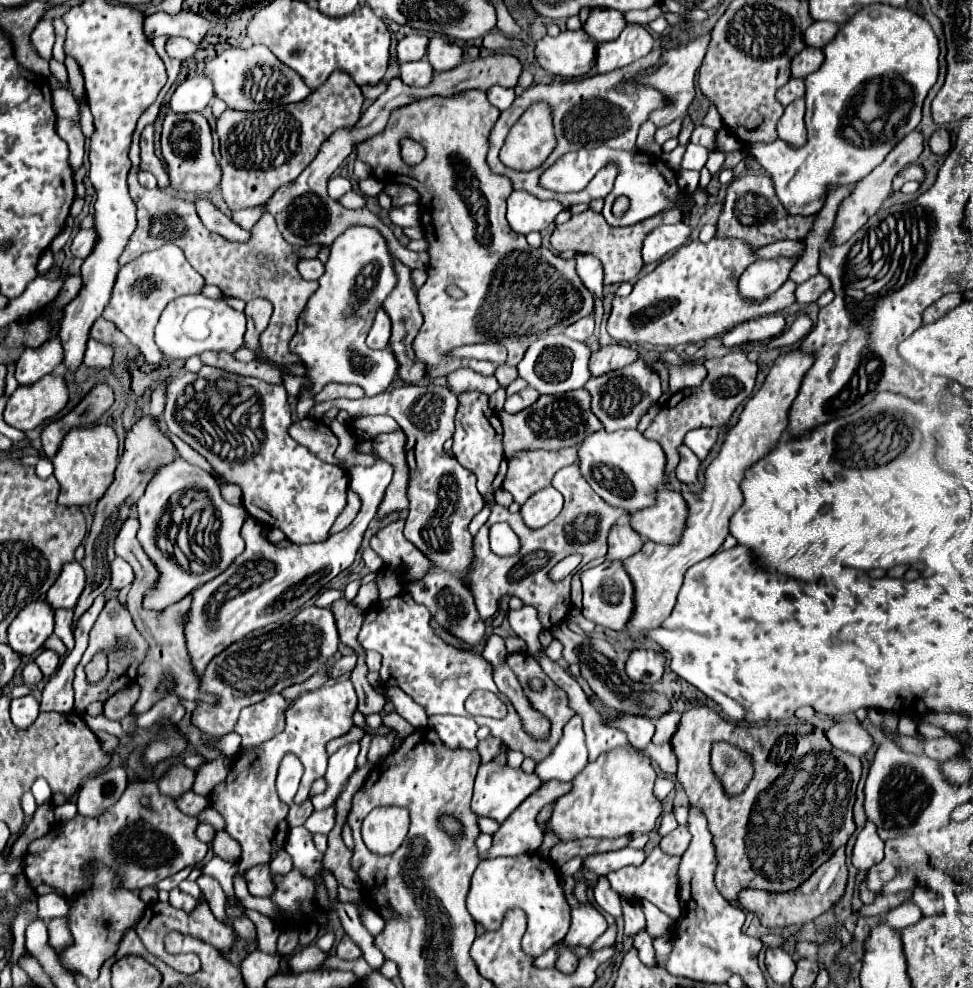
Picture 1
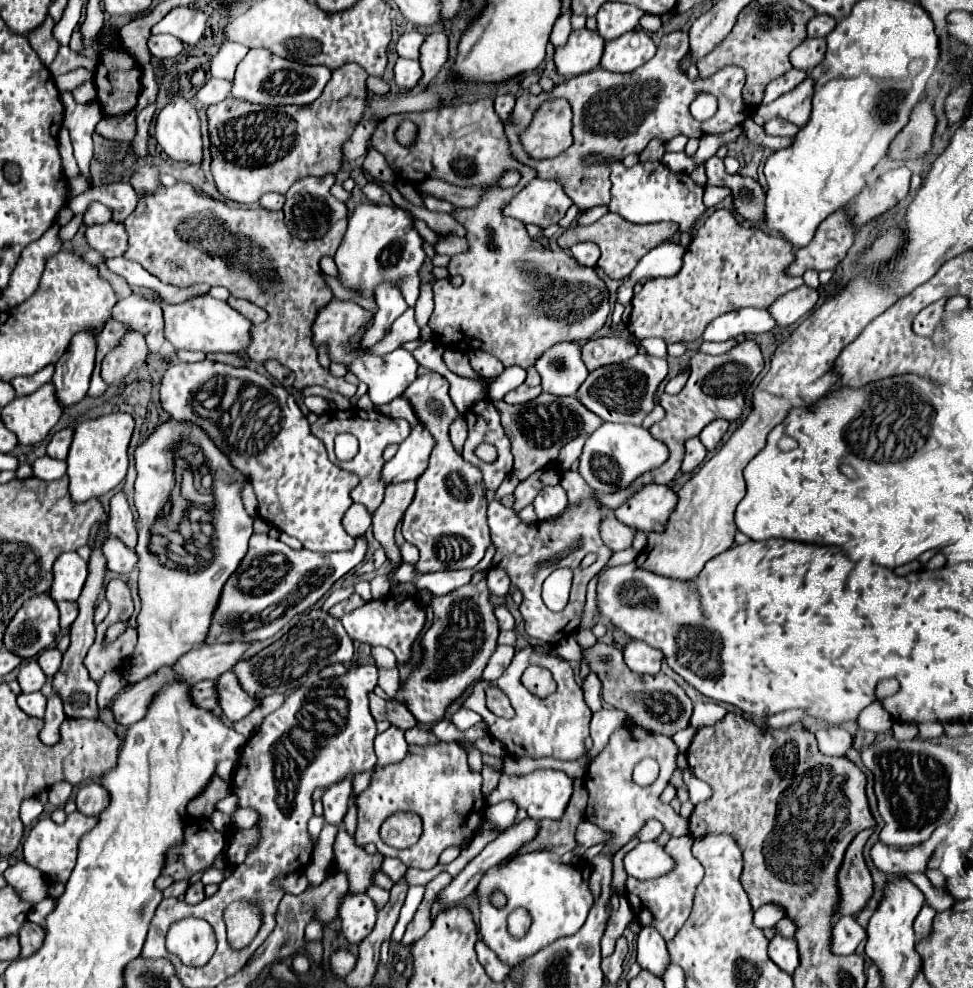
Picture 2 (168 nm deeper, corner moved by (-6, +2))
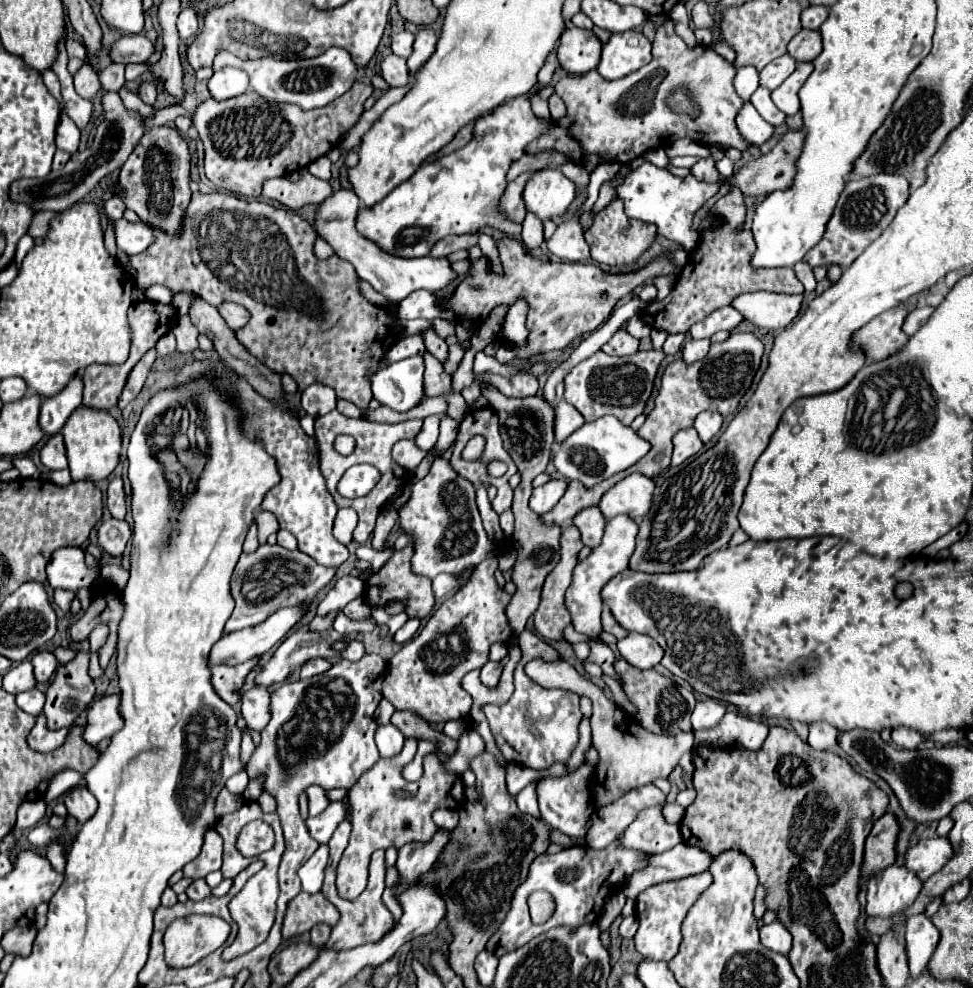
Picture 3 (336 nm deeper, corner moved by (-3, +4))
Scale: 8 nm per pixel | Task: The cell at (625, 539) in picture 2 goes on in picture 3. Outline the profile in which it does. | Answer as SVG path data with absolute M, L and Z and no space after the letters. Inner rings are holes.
M591 507L591 509L583 509L575 519L573 525L579 527L583 543L587 547L595 547L601 545L603 533L605 533L605 517L601 513L599 507Z

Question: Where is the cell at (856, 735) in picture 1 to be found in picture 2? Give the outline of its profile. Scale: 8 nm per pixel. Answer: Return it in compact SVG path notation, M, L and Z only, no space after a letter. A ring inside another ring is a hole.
M826 727L826 729L818 729L816 731L816 741L818 741L818 749L824 755L846 755L846 751L852 747L852 735L842 729L842 727Z

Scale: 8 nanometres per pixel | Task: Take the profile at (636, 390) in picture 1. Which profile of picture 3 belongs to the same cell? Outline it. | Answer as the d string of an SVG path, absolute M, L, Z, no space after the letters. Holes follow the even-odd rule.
M653 347L651 351L637 351L631 357L611 357L601 351L581 361L565 377L565 401L579 409L587 421L595 421L603 415L615 415L625 425L643 413L645 403L653 389L653 379L663 361L663 347Z

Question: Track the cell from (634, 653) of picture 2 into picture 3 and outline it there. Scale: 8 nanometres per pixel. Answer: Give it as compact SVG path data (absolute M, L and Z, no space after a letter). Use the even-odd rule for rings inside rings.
M629 633L627 637L619 639L617 649L621 657L637 669L653 669L663 657L663 649L655 645L651 637L641 633Z

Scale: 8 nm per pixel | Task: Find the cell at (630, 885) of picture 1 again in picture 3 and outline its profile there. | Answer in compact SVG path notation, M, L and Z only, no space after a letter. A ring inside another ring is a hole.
M705 871L699 875L685 877L685 879L659 883L659 885L653 885L653 887L645 889L643 893L639 893L637 907L635 907L635 913L639 919L639 929L635 935L635 947L643 957L669 961L677 953L679 943L681 943L681 921L683 921L687 909L711 885L711 881L713 881L711 873Z

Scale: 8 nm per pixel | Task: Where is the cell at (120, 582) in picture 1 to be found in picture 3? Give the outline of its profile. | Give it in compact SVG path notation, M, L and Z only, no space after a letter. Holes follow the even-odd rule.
M119 519L103 521L97 531L97 541L99 541L101 551L115 559L123 555L129 537L131 537L131 529L127 521L119 521Z

